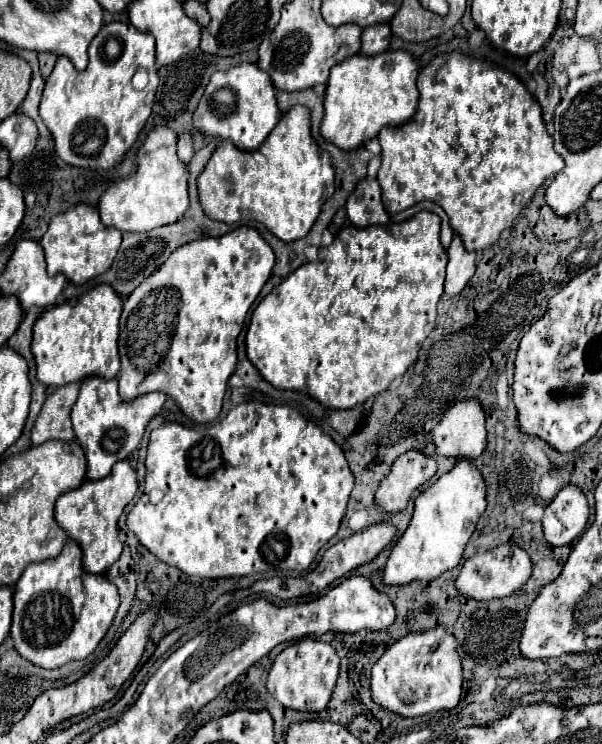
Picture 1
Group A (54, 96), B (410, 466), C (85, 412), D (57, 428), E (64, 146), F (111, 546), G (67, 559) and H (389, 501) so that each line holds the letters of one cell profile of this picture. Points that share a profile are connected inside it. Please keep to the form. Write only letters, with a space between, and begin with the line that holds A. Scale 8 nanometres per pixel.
A E
B H
C
D
F
G

